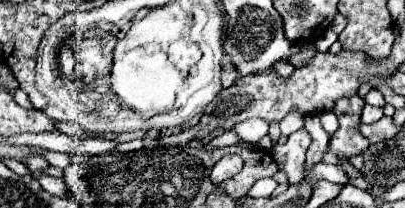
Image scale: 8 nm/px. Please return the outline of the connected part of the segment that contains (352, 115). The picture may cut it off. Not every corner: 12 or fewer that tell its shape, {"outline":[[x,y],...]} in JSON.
{"outline":[[343,98],[347,113],[331,135],[329,149],[339,157],[363,153],[369,147],[359,131],[365,101]]}

